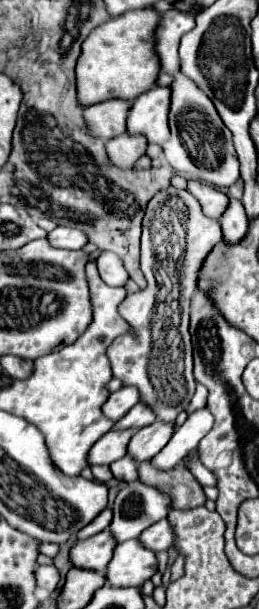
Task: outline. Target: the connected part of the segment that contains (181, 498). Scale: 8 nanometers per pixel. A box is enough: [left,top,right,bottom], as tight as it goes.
[139,462,207,510]

